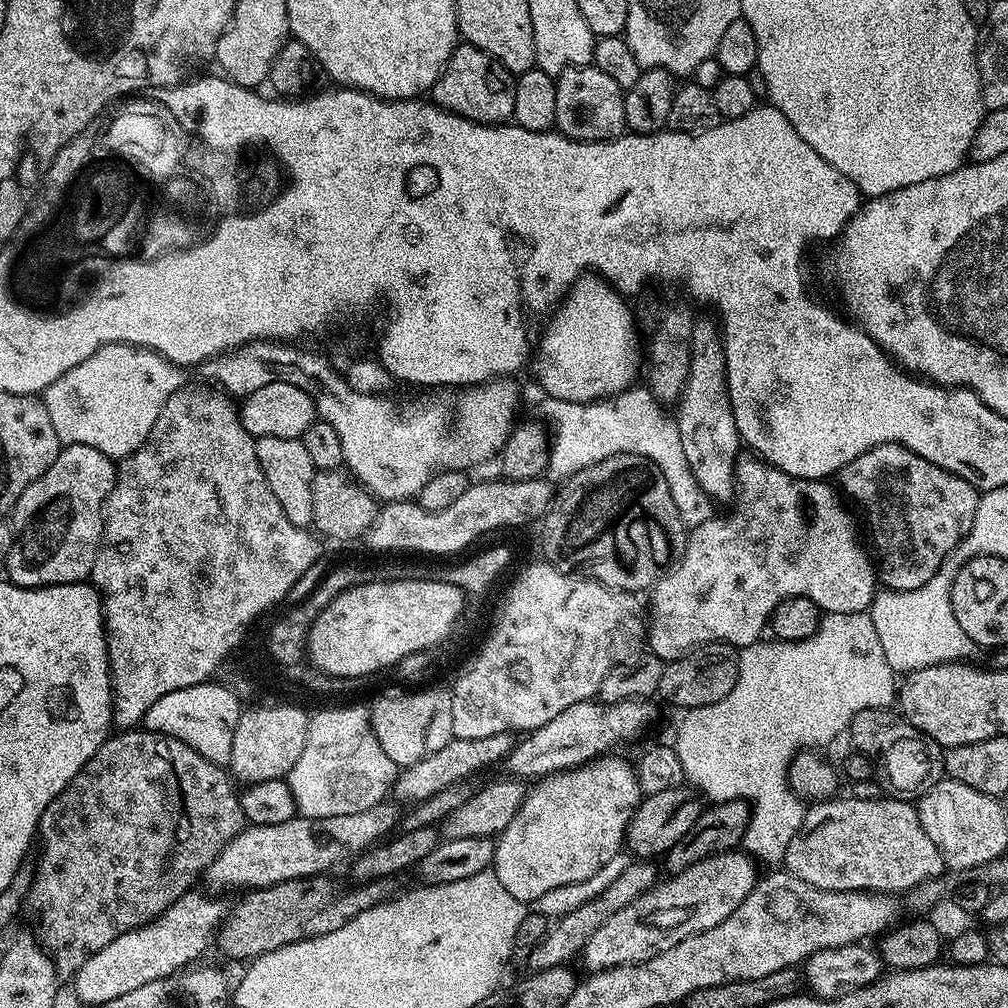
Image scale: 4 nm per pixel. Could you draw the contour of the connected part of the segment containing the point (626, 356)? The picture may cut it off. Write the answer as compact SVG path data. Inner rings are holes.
M584 274L581 275L580 279L572 285L570 291L563 297L560 309L552 316L552 321L544 328L544 337L540 340L540 353L536 356L536 376L540 379L540 384L545 388L547 395L554 399L566 399L570 401L576 401L576 403L586 403L588 401L599 401L605 397L615 397L622 392L628 391L629 388L633 387L634 381L632 380L636 376L636 371L641 371L642 368L642 344L636 341L636 330L638 331L637 321L632 320L632 312L628 309L629 301L625 299L621 293L617 292L607 280L601 278L596 274Z

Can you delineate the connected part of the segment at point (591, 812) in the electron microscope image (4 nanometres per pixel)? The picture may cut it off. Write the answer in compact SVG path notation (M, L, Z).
M596 758L581 767L548 775L539 782L533 783L531 785L533 788L529 787L527 789L518 814L514 814L514 818L510 818L510 826L506 826L506 830L502 830L495 841L496 852L492 855L492 868L498 878L498 882L502 882L502 886L506 886L506 890L510 890L510 894L514 894L514 898L525 902L533 902L542 898L547 892L557 890L560 886L570 886L571 883L586 882L596 870L601 870L602 866L605 866L610 858L613 858L614 855L621 852L625 847L628 824L632 820L632 814L636 811L636 807L642 799L640 784L636 781L636 769L631 763L627 764L624 760L604 759L608 758Z

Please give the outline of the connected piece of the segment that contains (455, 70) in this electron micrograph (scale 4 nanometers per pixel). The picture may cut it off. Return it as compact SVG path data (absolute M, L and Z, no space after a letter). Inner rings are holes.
M460 42L432 85L430 96L445 112L453 112L455 116L465 116L476 124L503 124L512 120L515 89L513 73L504 69L490 54Z

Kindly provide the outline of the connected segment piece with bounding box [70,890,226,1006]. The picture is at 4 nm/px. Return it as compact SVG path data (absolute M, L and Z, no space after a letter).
M189 890L156 919L114 938L110 946L102 946L98 954L82 962L70 980L77 998L84 1004L103 1006L114 998L122 998L122 994L130 994L130 990L138 990L138 986L146 986L146 982L173 976L199 961L196 959L213 943L226 908L215 900L215 895L203 896L196 891Z

